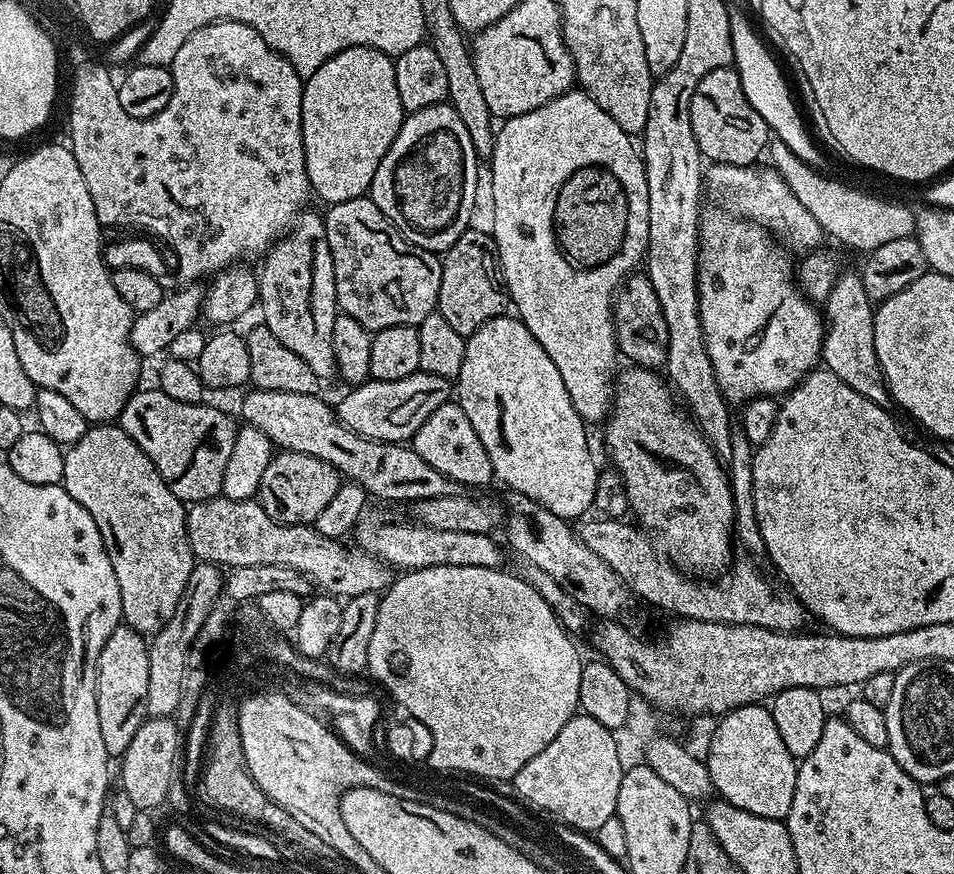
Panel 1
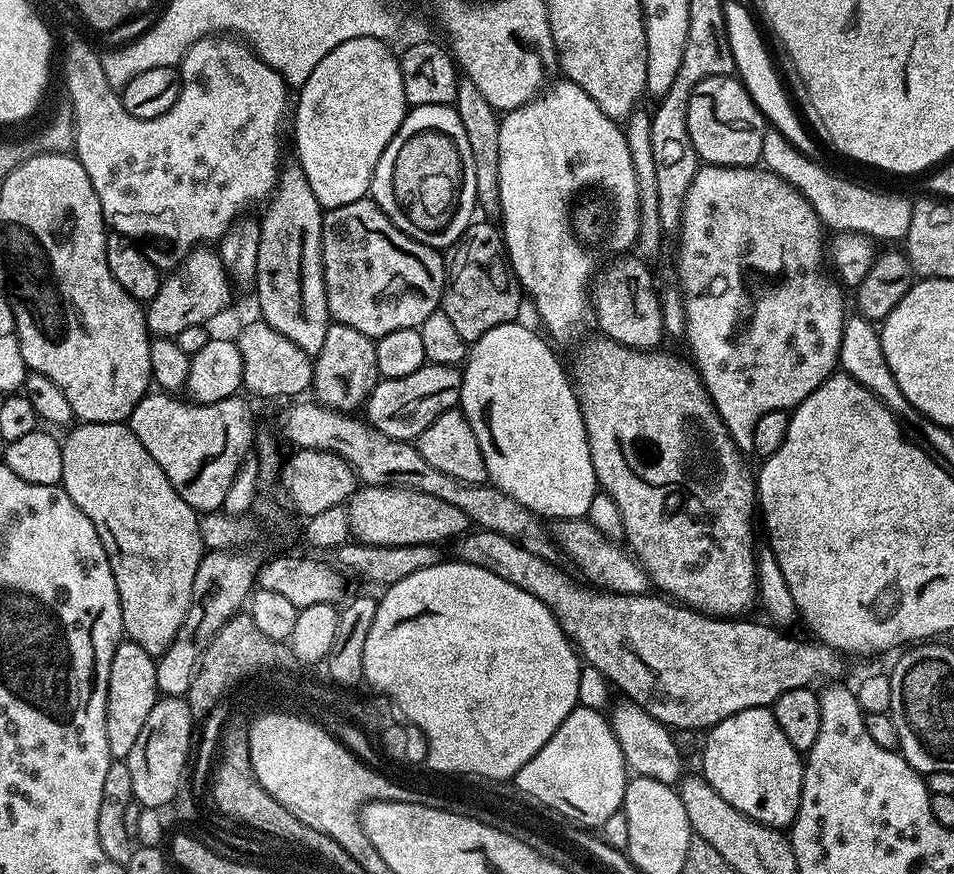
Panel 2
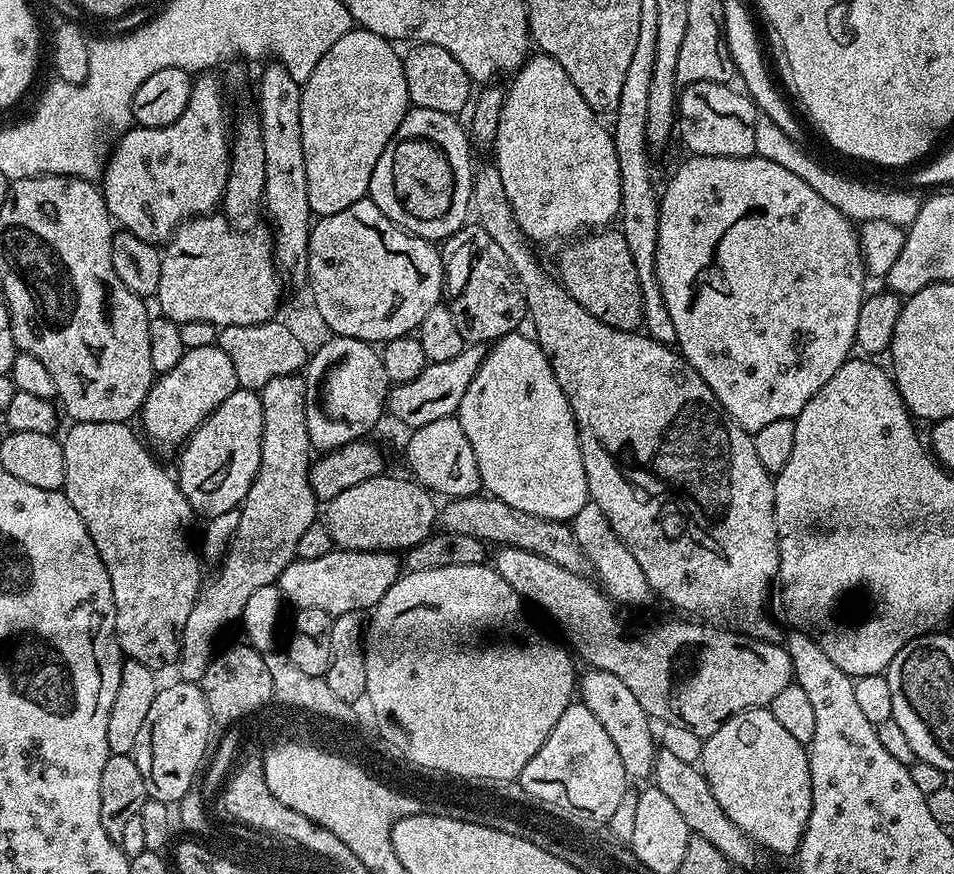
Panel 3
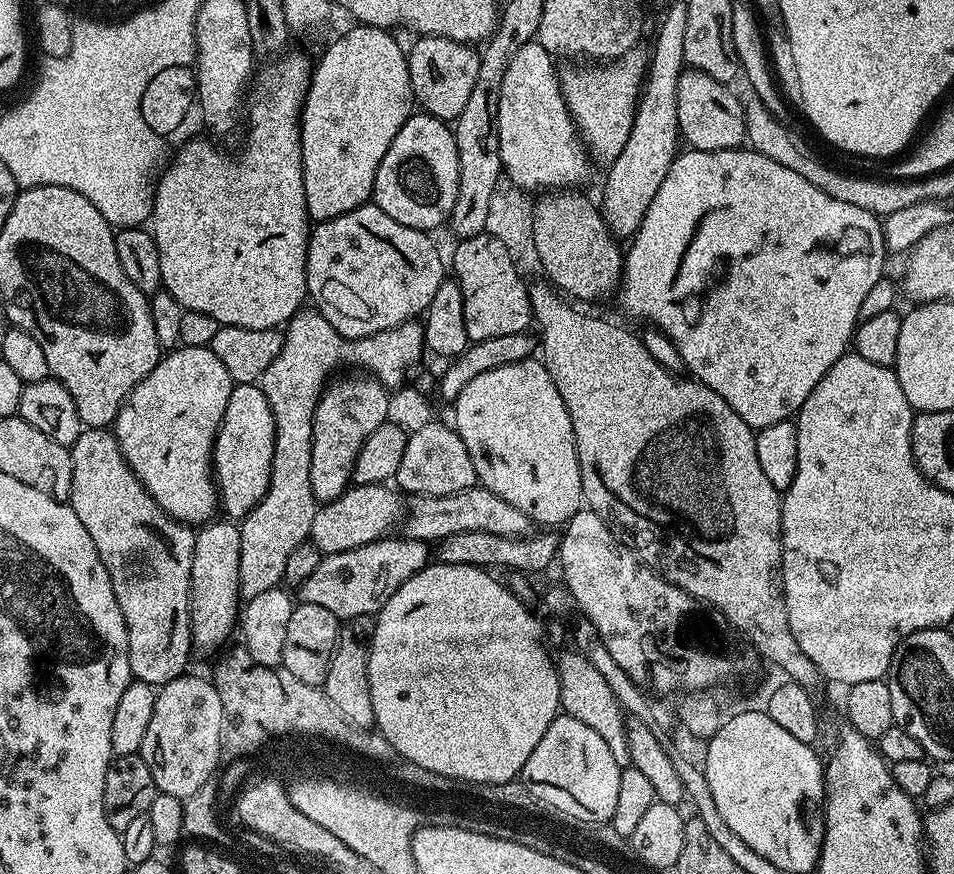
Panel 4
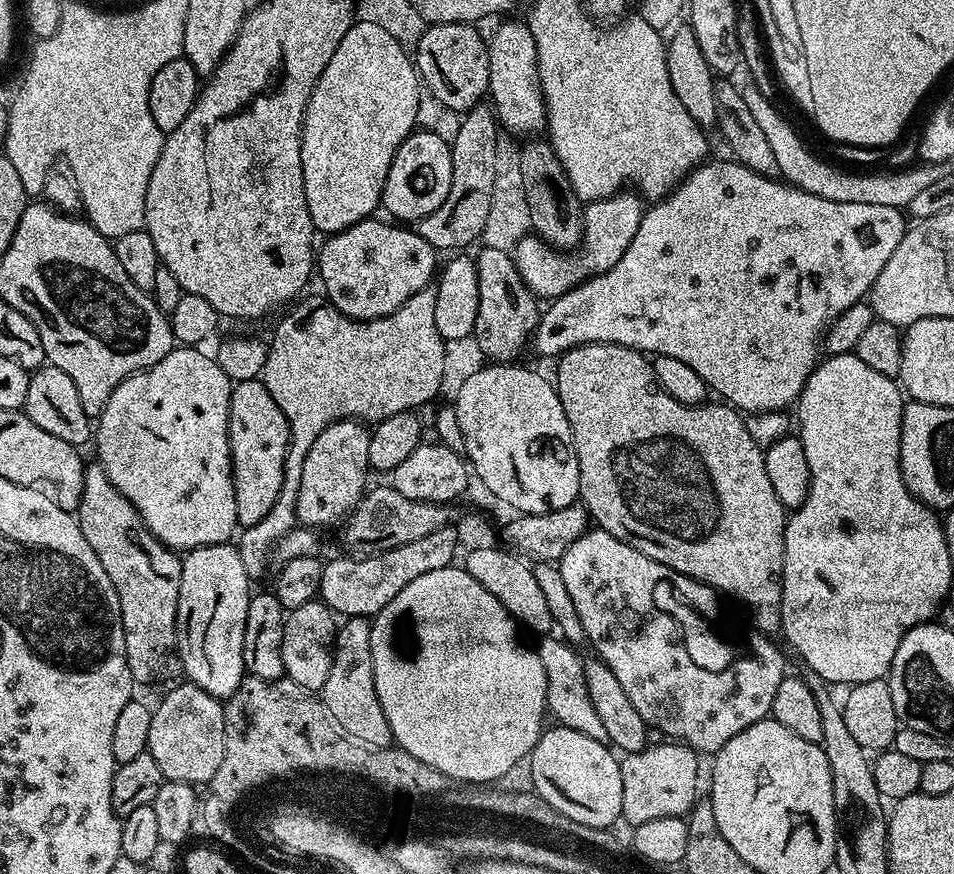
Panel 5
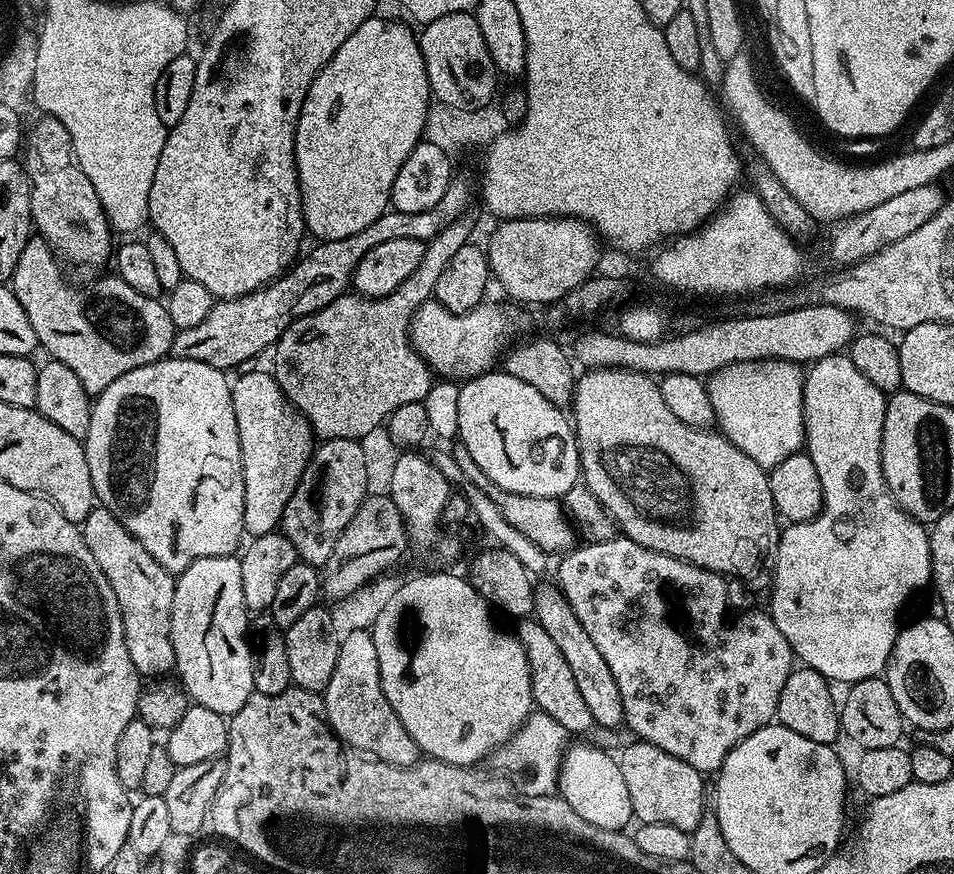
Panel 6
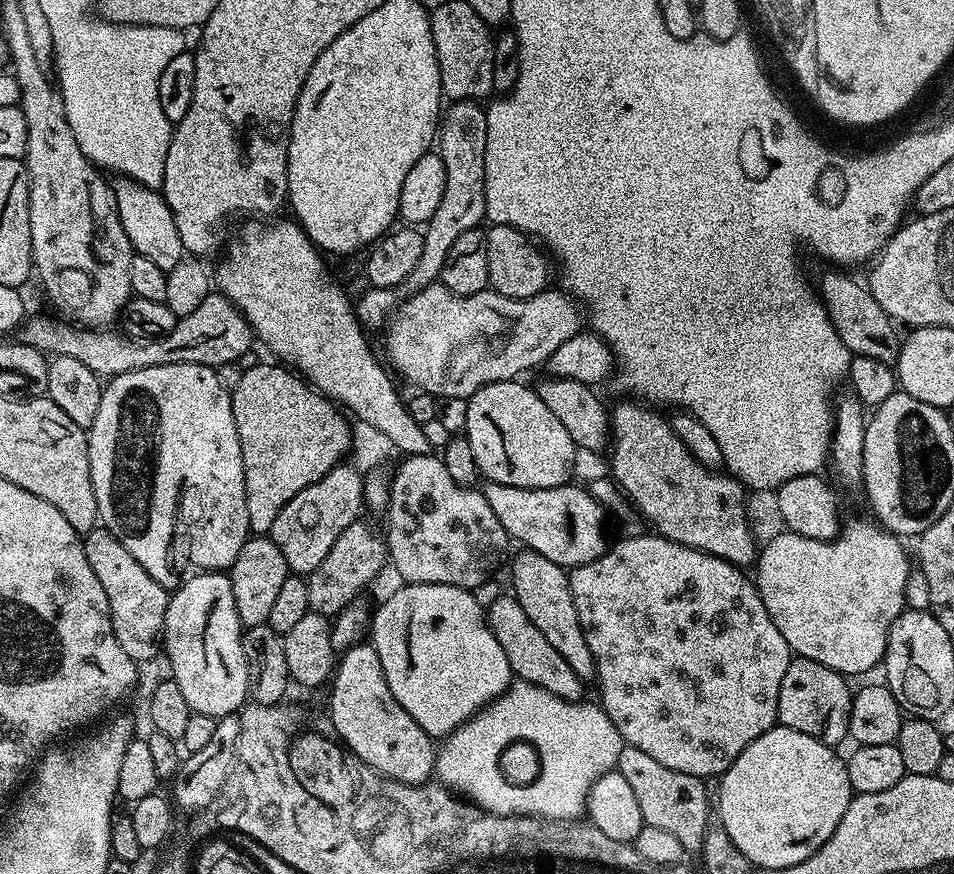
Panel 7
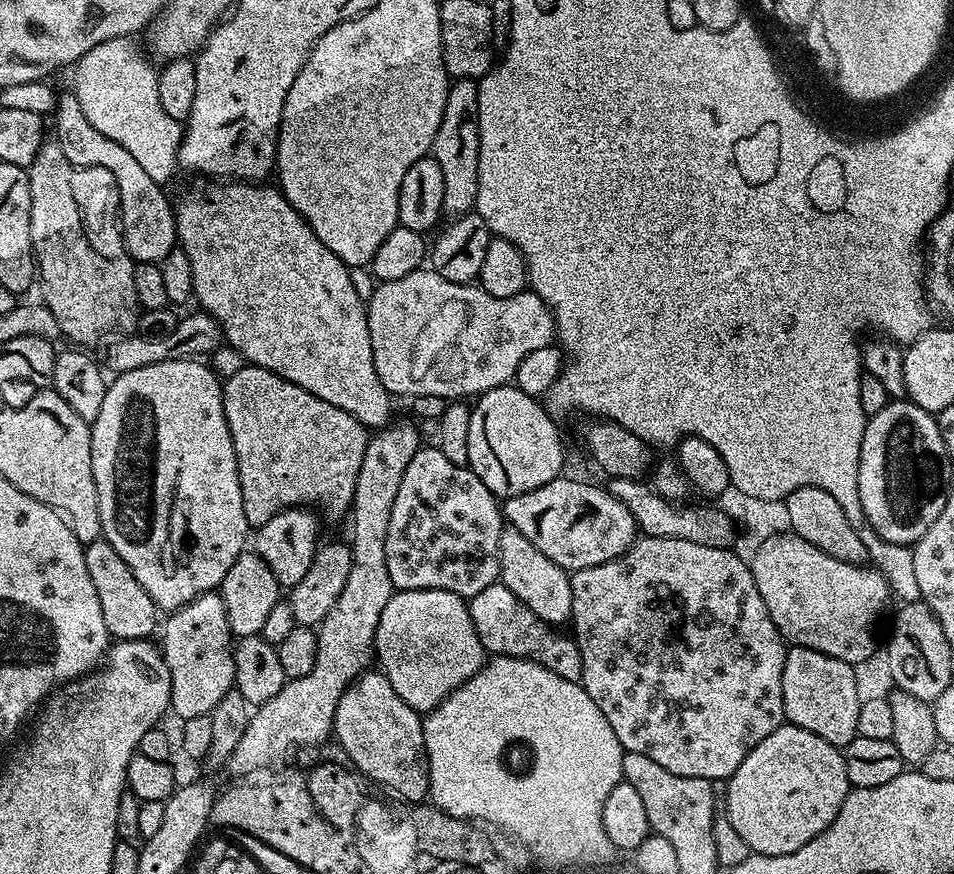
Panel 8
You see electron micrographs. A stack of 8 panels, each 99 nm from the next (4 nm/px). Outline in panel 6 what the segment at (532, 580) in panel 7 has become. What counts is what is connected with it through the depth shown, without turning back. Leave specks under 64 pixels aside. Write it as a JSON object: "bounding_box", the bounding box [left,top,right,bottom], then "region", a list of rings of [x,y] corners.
{"bounding_box":[533,583,624,728],"region":[[[555,583],[542,586],[540,584],[535,589],[533,606],[534,619],[546,629],[546,634],[550,634],[550,639],[557,644],[558,650],[562,650],[562,658],[566,658],[566,663],[574,674],[574,683],[578,685],[582,699],[590,710],[593,725],[600,727],[601,724],[604,728],[621,727],[624,724],[624,711],[618,682],[614,682],[614,673],[611,672],[610,665],[606,663],[606,658],[602,658],[602,654],[598,654],[598,646],[594,646],[590,634],[586,634],[586,626],[578,622],[563,592]]]}

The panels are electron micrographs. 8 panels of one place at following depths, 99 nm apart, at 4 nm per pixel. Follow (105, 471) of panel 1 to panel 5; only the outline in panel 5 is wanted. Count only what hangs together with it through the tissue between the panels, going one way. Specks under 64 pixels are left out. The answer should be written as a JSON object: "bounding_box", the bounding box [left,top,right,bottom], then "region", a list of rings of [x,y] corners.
{"bounding_box":[78,465,182,685],"region":[[[87,465],[82,486],[78,519],[90,550],[98,554],[102,570],[106,570],[118,594],[126,662],[137,685],[160,684],[164,676],[160,667],[168,655],[177,651],[176,615],[178,614],[179,580],[182,578],[181,557],[168,548],[144,524],[134,506],[106,478],[104,465]]]}

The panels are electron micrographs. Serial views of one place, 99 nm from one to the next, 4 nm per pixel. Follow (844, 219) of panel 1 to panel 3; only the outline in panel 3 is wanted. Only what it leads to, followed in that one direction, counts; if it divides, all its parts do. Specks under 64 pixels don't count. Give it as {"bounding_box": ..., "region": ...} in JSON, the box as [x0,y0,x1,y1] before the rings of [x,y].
{"bounding_box":[756,114,921,226],"region":[[[763,114],[756,117],[756,152],[762,158],[770,162],[778,162],[778,166],[786,166],[786,170],[798,174],[802,182],[810,182],[834,210],[838,210],[842,215],[848,217],[853,222],[863,222],[882,218],[882,222],[894,222],[901,226],[907,226],[918,218],[921,197],[911,196],[908,192],[895,192],[892,188],[875,188],[872,184],[863,184],[860,180],[851,180],[848,176],[839,176],[836,172],[831,172],[828,168],[823,168],[816,160],[811,160],[806,153],[800,149],[801,145],[786,136],[777,123]]]}

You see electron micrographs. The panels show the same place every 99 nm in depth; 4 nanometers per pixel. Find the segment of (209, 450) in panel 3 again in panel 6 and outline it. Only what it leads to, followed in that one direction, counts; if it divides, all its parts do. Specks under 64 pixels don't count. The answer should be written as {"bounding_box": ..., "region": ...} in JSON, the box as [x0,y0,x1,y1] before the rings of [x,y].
{"bounding_box":[231,371,314,537],"region":[[[271,371],[243,372],[231,381],[232,401],[242,454],[242,522],[245,533],[254,537],[277,531],[286,502],[290,502],[313,454],[314,433],[305,416],[284,397]]]}

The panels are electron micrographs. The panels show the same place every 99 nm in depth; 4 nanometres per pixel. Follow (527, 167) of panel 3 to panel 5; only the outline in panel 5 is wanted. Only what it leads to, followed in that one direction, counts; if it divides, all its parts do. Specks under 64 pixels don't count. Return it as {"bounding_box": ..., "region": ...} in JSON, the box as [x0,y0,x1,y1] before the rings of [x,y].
{"bounding_box":[488,19,545,138],"region":[[[523,19],[508,20],[496,28],[496,33],[488,40],[488,57],[490,58],[490,82],[488,96],[494,109],[499,127],[516,138],[528,138],[545,127],[544,95],[538,78],[538,46],[534,46],[534,34],[530,34]]]}

